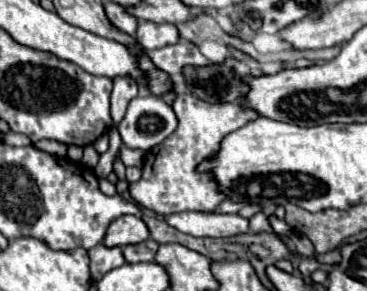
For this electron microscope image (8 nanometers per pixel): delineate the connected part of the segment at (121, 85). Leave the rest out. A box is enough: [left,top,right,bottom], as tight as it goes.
[111,76,139,124]

